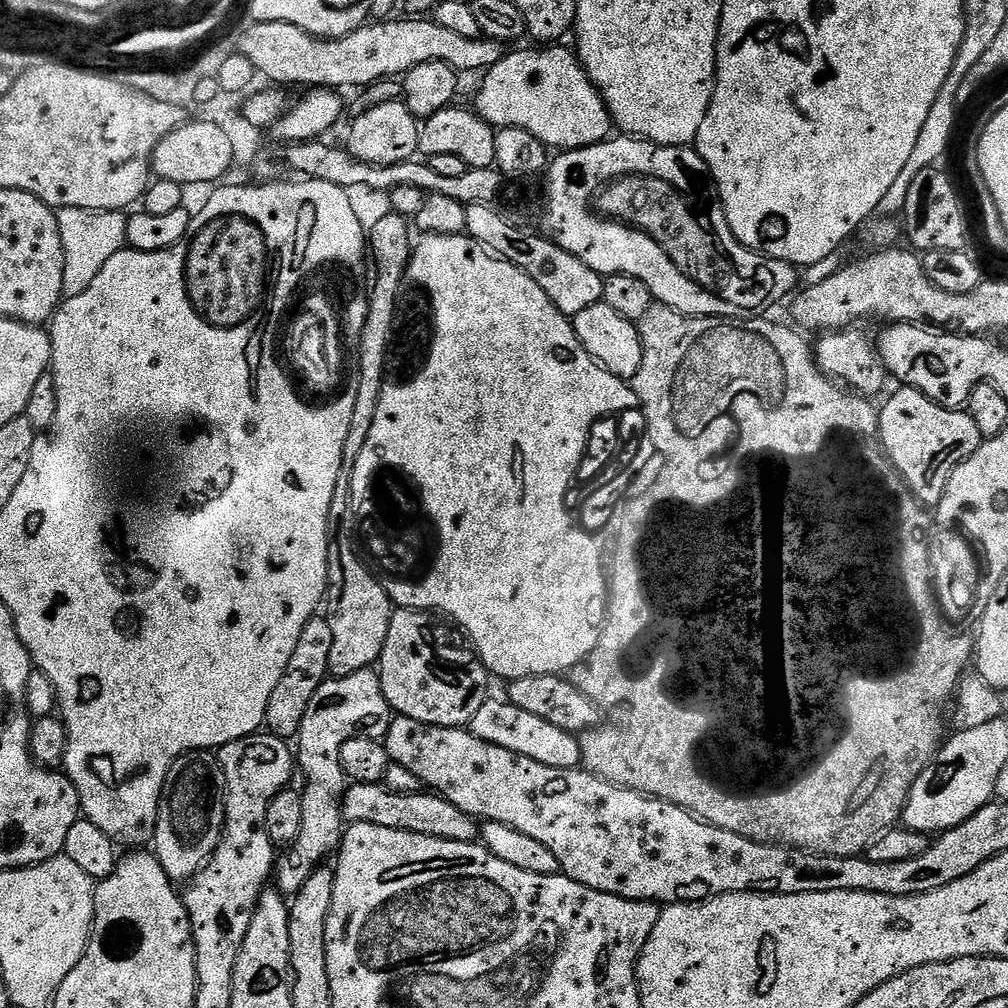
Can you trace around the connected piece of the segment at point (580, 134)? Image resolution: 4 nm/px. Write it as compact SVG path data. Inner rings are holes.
M532 46L529 52L509 51L483 73L475 111L499 130L518 127L529 131L549 149L571 150L602 144L613 135L608 107L571 47Z

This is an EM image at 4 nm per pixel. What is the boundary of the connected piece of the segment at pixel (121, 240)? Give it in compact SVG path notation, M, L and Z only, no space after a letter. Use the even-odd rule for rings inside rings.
M61 208L56 212L58 234L62 234L62 254L66 254L66 266L62 270L62 290L65 297L77 296L98 278L98 270L125 247L128 238L128 216L124 212L110 210L86 210L85 208Z

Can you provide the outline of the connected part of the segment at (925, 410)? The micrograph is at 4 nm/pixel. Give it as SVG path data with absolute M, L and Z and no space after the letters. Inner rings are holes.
M900 386L897 389L897 392L885 402L884 409L881 407L878 412L880 442L885 456L892 461L913 496L925 506L935 506L939 504L946 490L946 482L952 471L963 460L977 452L981 446L982 437L978 426L974 426L974 418L968 415L967 411L944 408L911 386Z

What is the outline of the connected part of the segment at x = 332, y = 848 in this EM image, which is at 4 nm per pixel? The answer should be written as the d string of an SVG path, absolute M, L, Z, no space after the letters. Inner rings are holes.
M364 668L361 672L355 672L349 676L332 676L324 681L322 686L318 686L318 694L314 694L314 698L310 698L310 706L306 706L306 718L302 718L302 726L300 727L300 734L298 737L298 743L300 743L300 752L298 748L298 760L300 756L300 768L304 771L304 776L308 779L308 789L302 792L302 799L300 805L302 806L302 823L300 823L300 839L298 841L298 847L300 847L300 860L304 864L316 864L323 856L331 857L333 853L339 849L340 841L344 839L344 830L346 827L346 821L344 818L344 809L342 807L342 801L346 791L346 777L342 770L342 762L340 761L340 751L342 746L346 742L350 742L350 738L355 736L369 736L372 740L383 741L384 735L390 730L394 719L394 713L390 705L388 705L388 699L386 694L382 694L382 686L380 685L380 677L372 668Z

